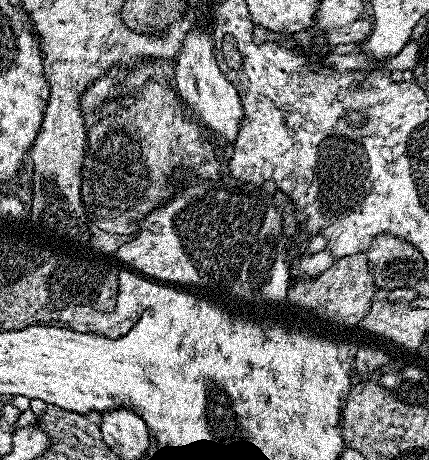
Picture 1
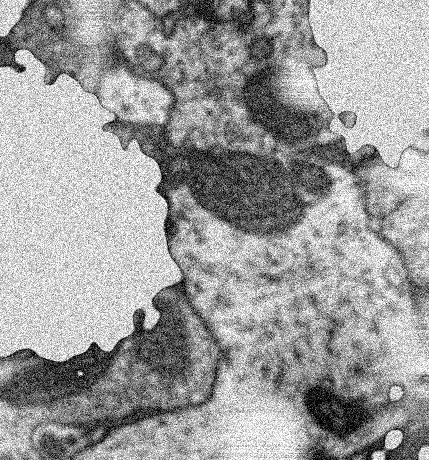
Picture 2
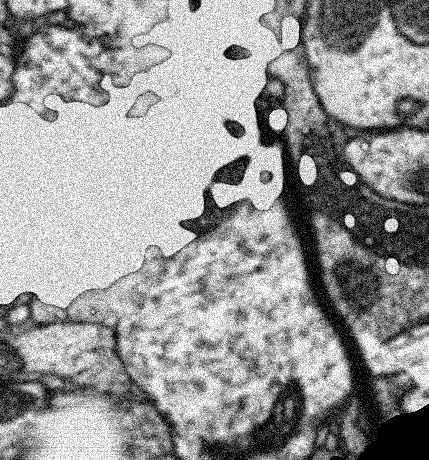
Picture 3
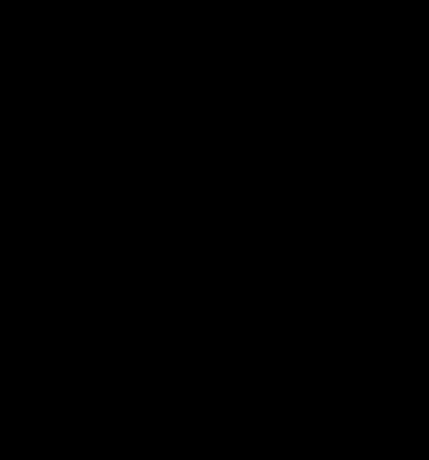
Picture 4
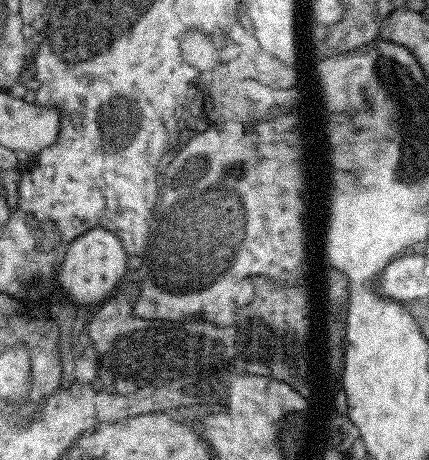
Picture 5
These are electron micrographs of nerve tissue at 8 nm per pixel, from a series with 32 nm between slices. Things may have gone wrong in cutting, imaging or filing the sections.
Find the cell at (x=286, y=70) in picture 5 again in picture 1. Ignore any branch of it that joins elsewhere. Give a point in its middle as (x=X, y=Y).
(x=332, y=304)

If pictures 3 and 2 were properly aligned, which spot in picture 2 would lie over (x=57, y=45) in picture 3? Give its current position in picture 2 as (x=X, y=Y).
(x=185, y=39)

